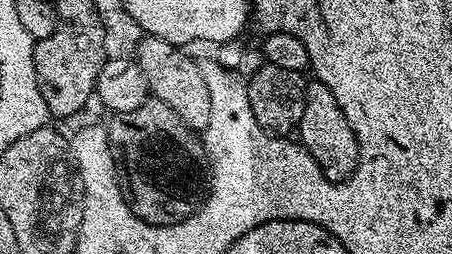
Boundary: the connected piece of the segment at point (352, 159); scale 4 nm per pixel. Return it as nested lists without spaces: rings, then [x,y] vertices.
[[[307,80],[304,115],[300,115],[296,133],[297,136],[302,136],[302,148],[314,156],[314,161],[321,167],[327,182],[346,181],[357,171],[358,136],[352,131],[340,103],[336,103],[336,95],[332,95],[332,91],[323,81]]]

